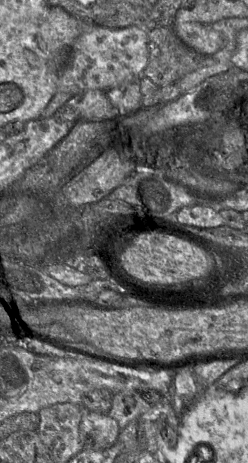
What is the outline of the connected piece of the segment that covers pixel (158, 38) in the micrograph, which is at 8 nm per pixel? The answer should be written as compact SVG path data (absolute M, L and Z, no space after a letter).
M172 27L149 31L148 50L149 60L143 76L159 88L177 83L201 66L206 57L185 45Z

